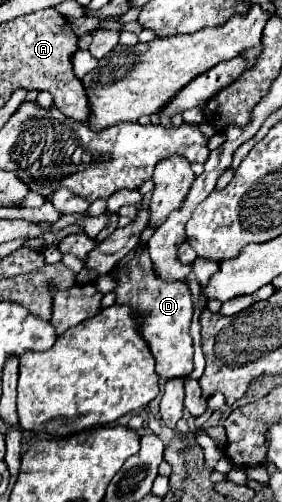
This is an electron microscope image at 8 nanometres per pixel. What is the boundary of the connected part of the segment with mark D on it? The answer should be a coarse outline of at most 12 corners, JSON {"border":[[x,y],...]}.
{"border":[[146,243],[110,273],[140,315],[160,379],[194,369],[192,295],[156,277]]}

